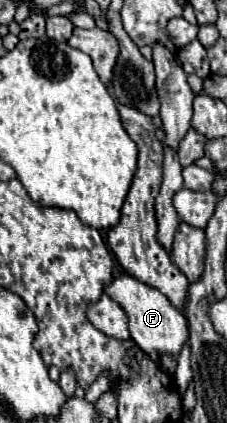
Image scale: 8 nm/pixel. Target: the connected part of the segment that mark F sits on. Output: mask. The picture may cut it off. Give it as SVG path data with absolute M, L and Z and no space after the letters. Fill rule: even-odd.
M119 273L113 277L109 285L105 285L105 293L121 305L129 319L129 333L131 339L153 359L159 361L161 355L171 353L177 355L181 351L181 345L189 339L189 329L187 329L187 319L185 315L171 305L171 301L155 287L145 285L137 281L129 273Z

